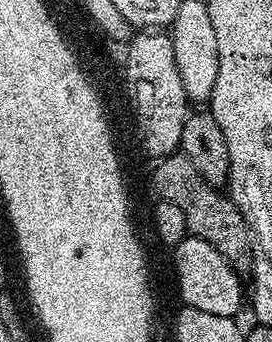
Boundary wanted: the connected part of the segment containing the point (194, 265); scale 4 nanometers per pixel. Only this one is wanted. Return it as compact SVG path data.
M191 236L184 238L174 247L176 254L176 286L180 289L180 298L183 305L189 310L210 312L210 316L226 316L236 318L239 315L240 305L245 305L244 286L241 275L226 264L222 252L201 238Z

